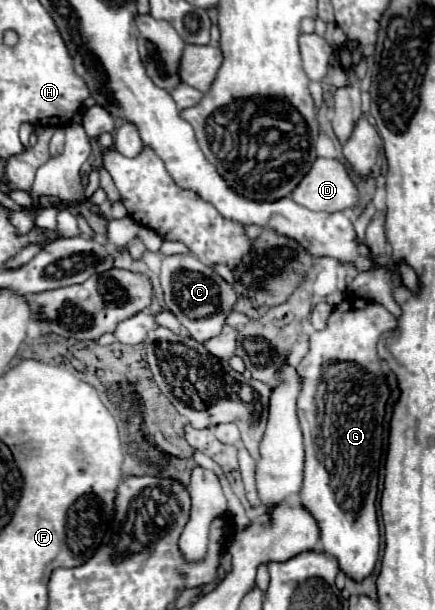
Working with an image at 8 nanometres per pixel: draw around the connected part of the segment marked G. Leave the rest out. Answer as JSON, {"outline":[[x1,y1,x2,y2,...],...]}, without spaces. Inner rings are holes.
{"outline":[[348,297,330,315,326,329,312,333,310,353,300,361,296,373,302,381,298,395,298,421,304,433,304,483,298,493,300,503,316,519,324,551,336,557,340,569,354,581,368,577,376,565,380,531,376,517,380,443,384,431,384,411,388,401,386,375,380,371,376,343,384,331,396,327,396,317,380,303]]}

